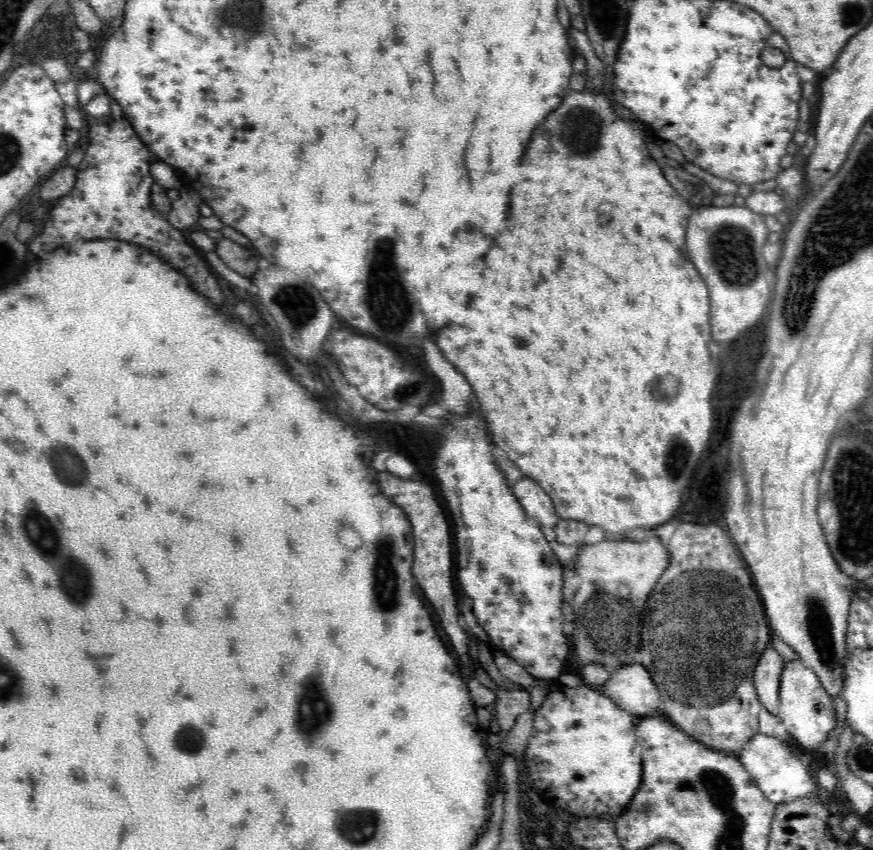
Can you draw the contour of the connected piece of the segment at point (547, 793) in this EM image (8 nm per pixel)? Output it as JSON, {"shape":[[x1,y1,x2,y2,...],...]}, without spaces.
{"shape":[[554,686,535,712,533,729,523,756,530,778,538,792,554,808,562,808,574,817,614,819,616,822,637,793,642,778,642,747,637,741,632,713,620,708,600,689]]}

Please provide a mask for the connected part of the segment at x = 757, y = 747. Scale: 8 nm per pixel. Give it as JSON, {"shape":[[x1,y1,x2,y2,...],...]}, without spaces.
{"shape":[[758,731,751,736,747,743,737,753,737,759,742,763,746,772,752,777,753,783,764,793,764,796,775,805,792,802,800,796,821,798,829,795,821,790,815,779,808,773,808,765,804,765,790,750,789,743,781,741,775,735,767,736]]}

